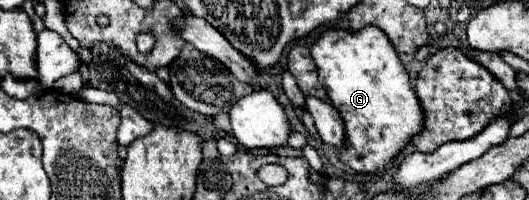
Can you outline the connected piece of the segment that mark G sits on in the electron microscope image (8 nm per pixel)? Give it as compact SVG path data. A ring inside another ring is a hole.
M364 27L358 33L350 31L326 31L314 45L312 45L312 59L318 67L320 85L326 89L332 105L338 109L344 127L346 139L338 153L338 159L360 173L376 173L384 171L402 151L422 131L424 113L420 101L410 85L410 77L398 59L398 53L392 49L388 37L376 27Z

